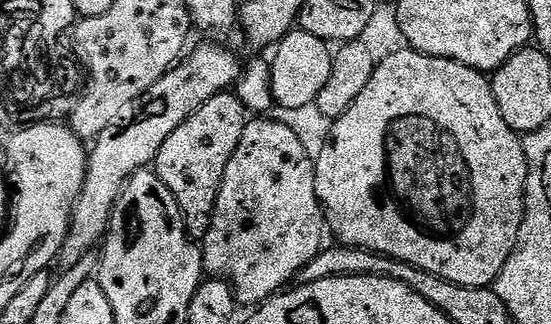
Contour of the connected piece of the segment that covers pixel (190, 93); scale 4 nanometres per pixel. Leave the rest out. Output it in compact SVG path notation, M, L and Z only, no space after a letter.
M199 46L193 50L186 55L182 64L172 66L168 74L161 76L161 80L149 88L149 92L136 100L126 120L105 128L105 132L94 139L87 156L85 184L71 213L70 231L59 250L57 262L61 264L60 267L75 266L88 257L87 250L100 245L111 222L111 209L115 207L124 184L131 175L154 163L169 132L181 128L181 124L185 124L185 120L189 120L189 116L193 116L201 104L213 96L230 91L238 83L241 65L233 51L223 46Z

